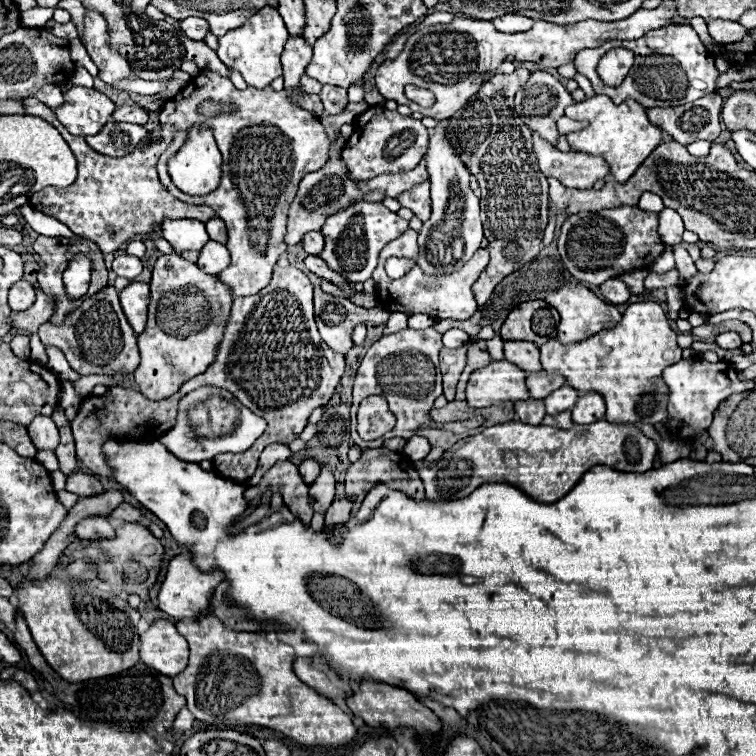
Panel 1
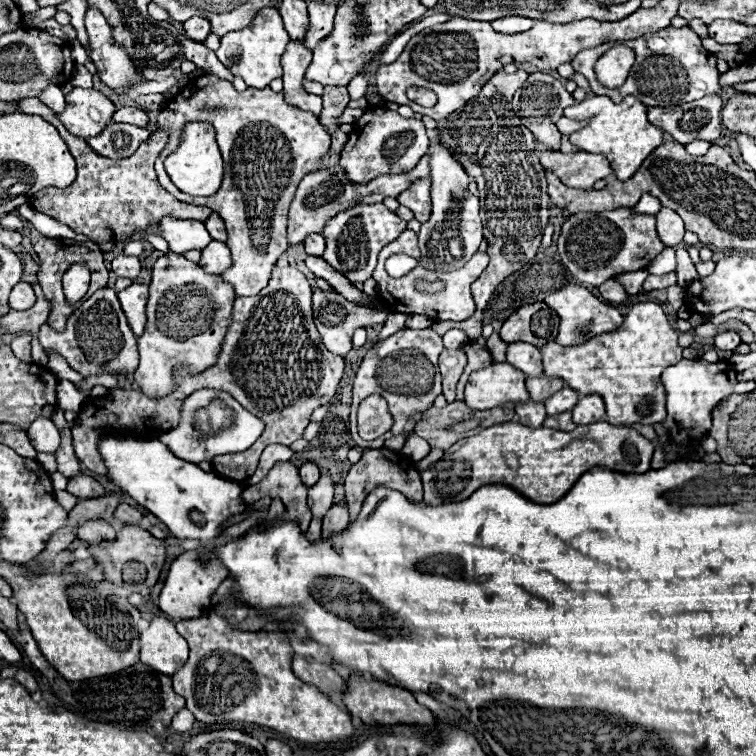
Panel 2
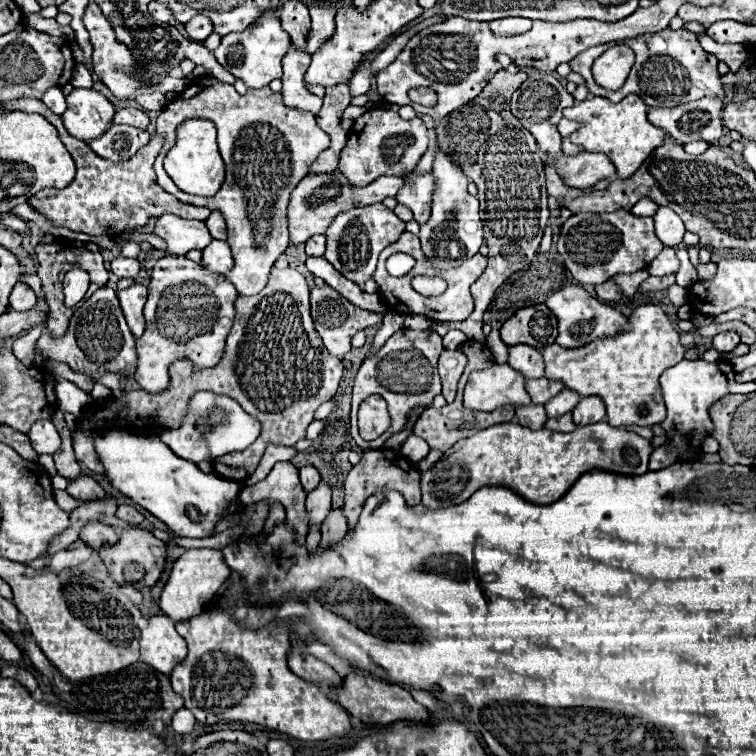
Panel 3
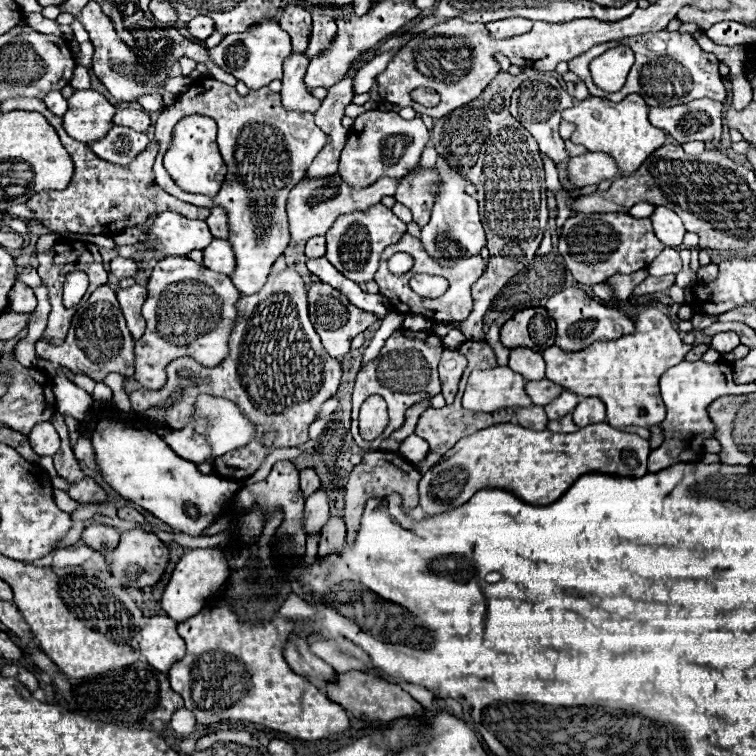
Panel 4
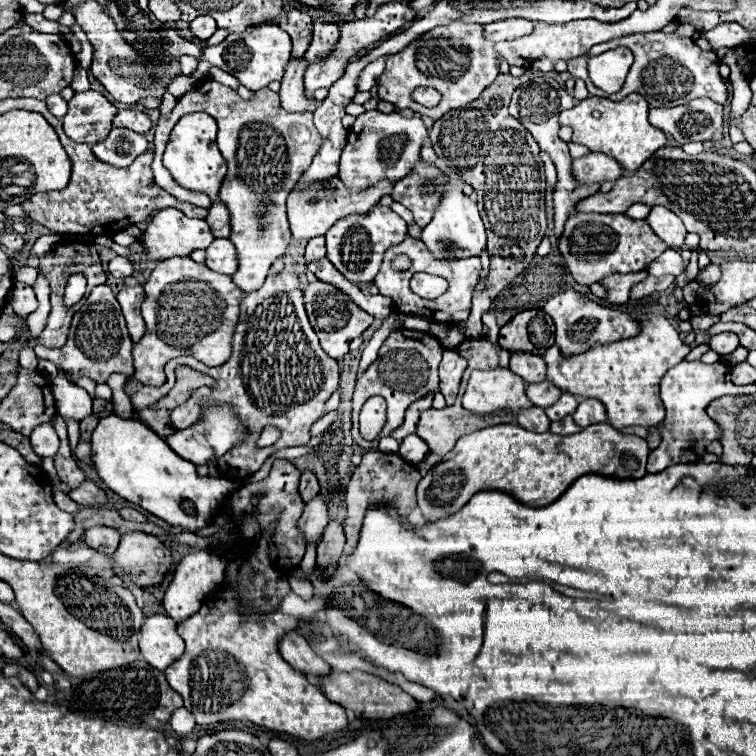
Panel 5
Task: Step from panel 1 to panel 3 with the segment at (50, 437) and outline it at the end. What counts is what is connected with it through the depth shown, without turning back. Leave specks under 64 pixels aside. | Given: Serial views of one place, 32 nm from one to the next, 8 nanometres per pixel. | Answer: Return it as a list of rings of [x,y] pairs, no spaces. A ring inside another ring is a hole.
[[[38,420],[30,428],[28,438],[38,454],[54,454],[60,448],[60,434],[50,420]]]

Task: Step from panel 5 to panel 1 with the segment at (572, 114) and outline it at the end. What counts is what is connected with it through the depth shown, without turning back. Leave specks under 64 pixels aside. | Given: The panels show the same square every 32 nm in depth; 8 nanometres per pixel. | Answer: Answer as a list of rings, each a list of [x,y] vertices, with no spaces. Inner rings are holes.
[[[608,96],[586,98],[582,102],[568,106],[566,116],[588,124],[578,132],[568,134],[568,142],[572,150],[602,156],[608,162],[610,172],[618,182],[626,182],[650,156],[650,152],[662,144],[662,130],[648,122],[646,108],[632,98],[624,100],[622,104],[614,104]]]

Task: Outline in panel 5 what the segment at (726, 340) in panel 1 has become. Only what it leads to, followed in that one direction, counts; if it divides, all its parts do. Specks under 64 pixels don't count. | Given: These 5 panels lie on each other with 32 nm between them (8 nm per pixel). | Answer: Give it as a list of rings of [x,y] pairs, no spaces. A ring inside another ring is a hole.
[[[722,332],[722,334],[712,336],[710,342],[708,342],[708,346],[710,346],[710,350],[714,350],[716,354],[726,356],[726,354],[732,354],[732,352],[740,346],[740,342],[738,342],[738,336],[736,336],[736,334],[732,334],[732,332]]]

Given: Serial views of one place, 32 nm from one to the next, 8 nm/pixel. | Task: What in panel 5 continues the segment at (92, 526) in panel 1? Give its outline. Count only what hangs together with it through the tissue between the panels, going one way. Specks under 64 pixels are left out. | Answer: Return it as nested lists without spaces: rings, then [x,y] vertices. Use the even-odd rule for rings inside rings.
[[[94,526],[94,528],[90,528],[90,530],[84,532],[84,542],[86,542],[90,548],[94,548],[94,550],[98,550],[98,552],[110,556],[110,554],[118,548],[120,536],[122,536],[122,534],[120,534],[118,530],[114,530],[114,528]]]

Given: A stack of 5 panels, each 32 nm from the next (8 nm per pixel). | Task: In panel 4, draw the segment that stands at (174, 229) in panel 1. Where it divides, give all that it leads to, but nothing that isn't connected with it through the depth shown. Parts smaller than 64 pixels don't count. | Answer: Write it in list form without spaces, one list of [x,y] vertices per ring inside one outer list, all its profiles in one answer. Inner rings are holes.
[[[172,210],[160,212],[146,236],[146,246],[164,258],[188,256],[192,250],[204,250],[214,240],[204,220],[184,218]]]

